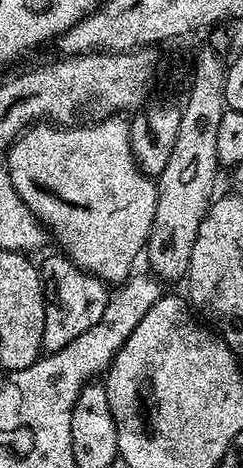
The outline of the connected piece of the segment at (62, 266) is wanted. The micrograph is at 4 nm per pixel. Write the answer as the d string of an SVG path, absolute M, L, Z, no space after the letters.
M64 254L49 256L40 261L39 271L45 285L45 317L43 318L42 353L48 354L55 350L63 350L67 342L75 342L79 334L91 330L109 305L110 285L90 272L84 272L75 262Z

